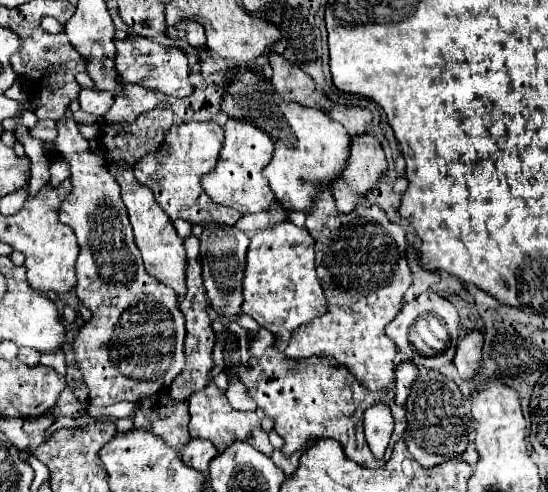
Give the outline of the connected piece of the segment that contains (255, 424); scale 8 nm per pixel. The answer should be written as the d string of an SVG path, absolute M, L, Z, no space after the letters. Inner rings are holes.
M209 381L209 385L205 389L193 393L187 399L187 403L189 403L189 413L191 413L191 421L189 421L189 435L191 437L213 441L213 445L217 445L219 451L223 451L235 439L241 439L265 455L273 453L273 445L269 443L267 433L261 429L261 419L257 417L257 413L237 413L237 409L233 409L229 405L225 393L213 381Z

